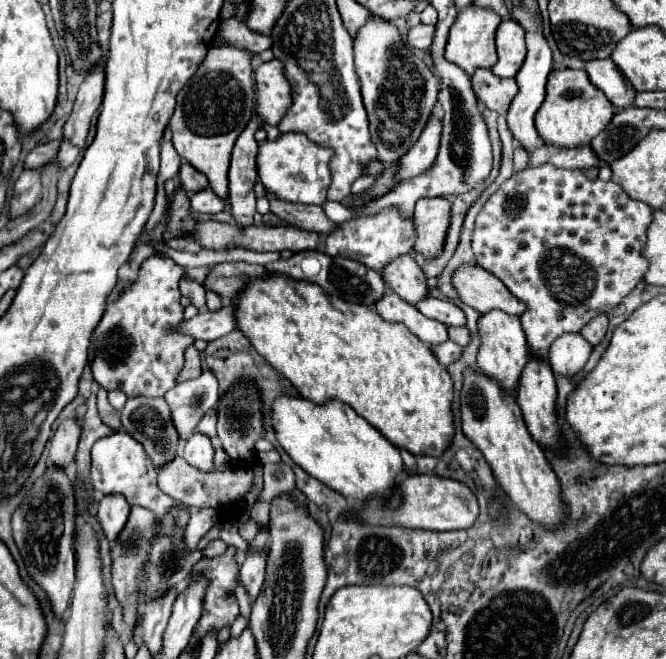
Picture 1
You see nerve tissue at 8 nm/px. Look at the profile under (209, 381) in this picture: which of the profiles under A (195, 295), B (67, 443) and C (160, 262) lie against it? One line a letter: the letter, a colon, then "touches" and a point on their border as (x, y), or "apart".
A: apart
B: apart
C: touches (170, 389)

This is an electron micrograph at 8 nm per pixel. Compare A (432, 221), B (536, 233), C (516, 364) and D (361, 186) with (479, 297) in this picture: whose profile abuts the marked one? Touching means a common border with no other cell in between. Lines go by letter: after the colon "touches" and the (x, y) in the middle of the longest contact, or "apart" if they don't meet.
A: apart
B: touches (504, 286)
C: touches (502, 310)
D: apart

